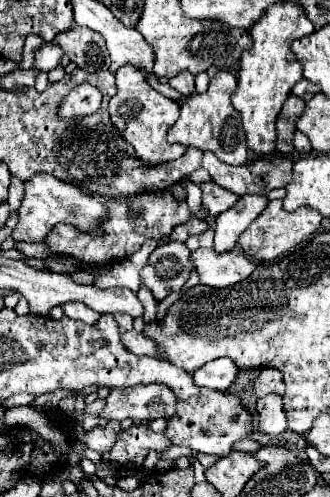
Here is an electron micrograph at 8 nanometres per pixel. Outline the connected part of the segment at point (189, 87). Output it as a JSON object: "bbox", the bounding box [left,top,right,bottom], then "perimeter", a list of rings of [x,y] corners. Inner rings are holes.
{"bbox":[169,71,195,95],"perimeter":[[[183,71],[177,77],[169,79],[169,85],[177,89],[181,95],[191,95],[195,91],[195,77],[189,71]]]}

